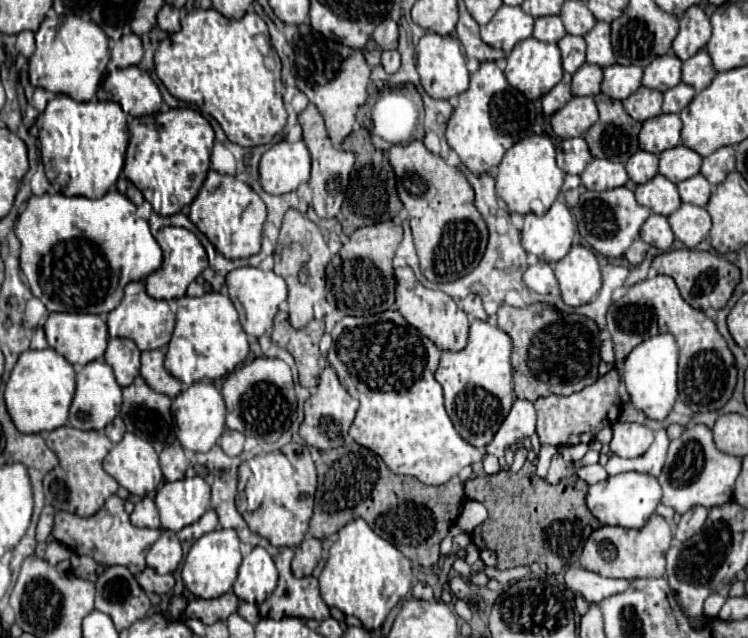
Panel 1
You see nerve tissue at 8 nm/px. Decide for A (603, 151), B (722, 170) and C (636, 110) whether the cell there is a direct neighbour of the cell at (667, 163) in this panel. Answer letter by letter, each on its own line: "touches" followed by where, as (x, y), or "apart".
A: apart
B: touches (701, 164)
C: apart

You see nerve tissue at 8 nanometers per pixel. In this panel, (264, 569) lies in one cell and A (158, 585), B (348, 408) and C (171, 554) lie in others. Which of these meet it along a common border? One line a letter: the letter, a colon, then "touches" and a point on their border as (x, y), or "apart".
A: apart
B: apart
C: apart

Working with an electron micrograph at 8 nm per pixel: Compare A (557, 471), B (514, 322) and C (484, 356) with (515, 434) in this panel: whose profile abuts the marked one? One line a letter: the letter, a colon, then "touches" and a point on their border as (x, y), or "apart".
A: apart
B: touches (524, 399)
C: touches (500, 424)

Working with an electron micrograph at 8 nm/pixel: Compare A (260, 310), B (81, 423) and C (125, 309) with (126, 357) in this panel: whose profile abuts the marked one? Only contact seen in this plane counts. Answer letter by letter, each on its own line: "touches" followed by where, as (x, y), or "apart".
A: apart
B: touches (112, 371)
C: touches (130, 339)

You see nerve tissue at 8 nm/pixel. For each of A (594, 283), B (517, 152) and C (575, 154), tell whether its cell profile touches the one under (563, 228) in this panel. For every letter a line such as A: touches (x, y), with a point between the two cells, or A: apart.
A: touches (565, 255)
B: touches (545, 211)
C: apart

